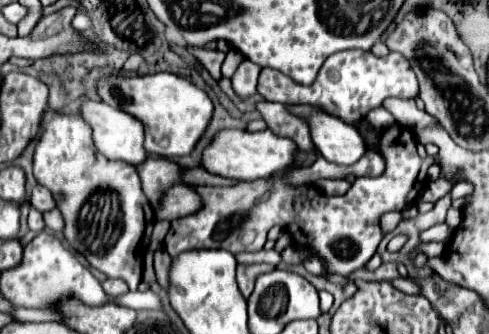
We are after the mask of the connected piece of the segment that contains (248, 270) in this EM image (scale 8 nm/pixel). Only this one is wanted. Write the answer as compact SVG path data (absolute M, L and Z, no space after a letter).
M238 265L236 269L236 281L238 281L238 287L240 287L240 293L248 299L252 289L254 289L254 281L258 275L262 273L270 273L272 269L276 269L274 265Z

